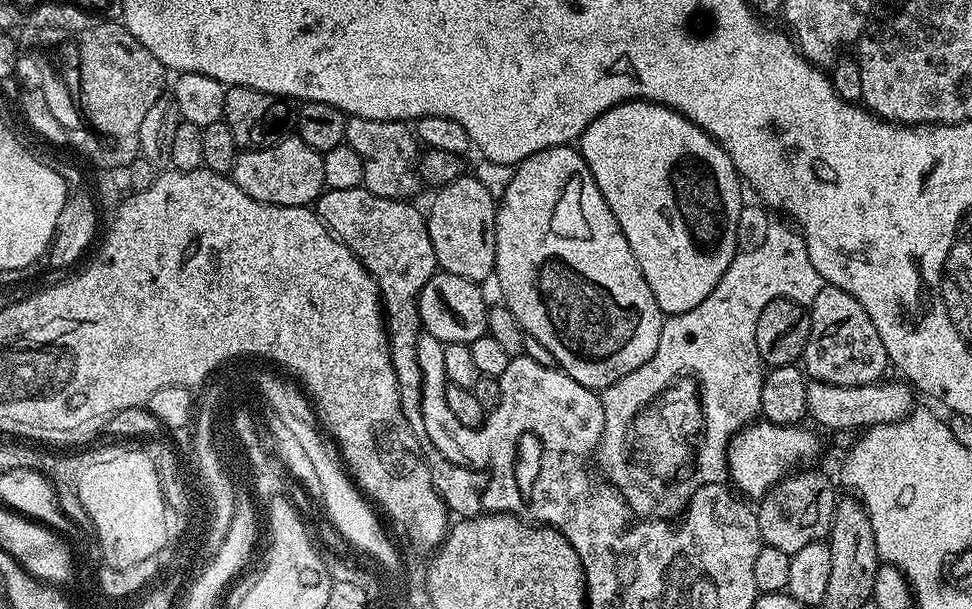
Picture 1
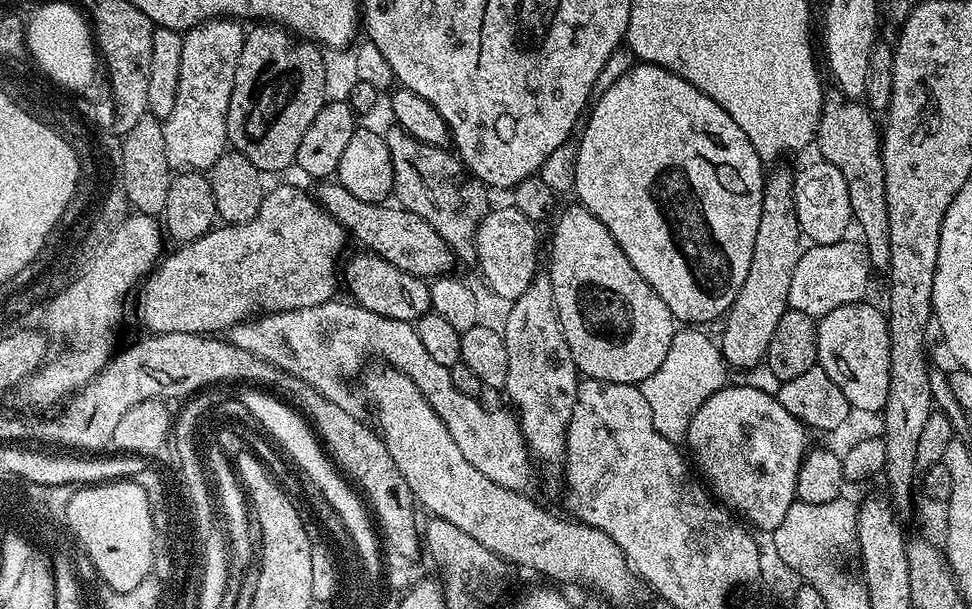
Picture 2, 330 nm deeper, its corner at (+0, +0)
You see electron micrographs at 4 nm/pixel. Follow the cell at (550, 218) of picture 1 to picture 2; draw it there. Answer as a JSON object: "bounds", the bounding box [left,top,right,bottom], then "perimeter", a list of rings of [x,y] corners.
{"bounds":[546,206,678,386],"perimeter":[[[583,206],[575,207],[568,208],[561,214],[560,221],[557,222],[556,229],[552,232],[552,261],[549,262],[548,267],[546,264],[546,273],[550,282],[553,283],[554,303],[558,310],[559,321],[562,324],[562,334],[566,336],[570,354],[573,355],[576,370],[581,377],[601,380],[602,382],[618,382],[619,384],[639,386],[644,383],[646,378],[650,378],[650,374],[654,374],[654,370],[658,370],[658,366],[662,366],[662,362],[670,350],[672,335],[678,330],[677,325],[672,319],[666,302],[662,302],[662,298],[658,298],[658,294],[654,294],[654,290],[642,278],[642,274],[638,274],[638,270],[634,270],[634,266],[630,266],[630,258],[626,258],[626,254],[620,249],[618,242],[614,242],[610,230],[606,230],[606,226],[602,226],[602,222],[598,222],[598,218],[593,212],[588,212]]]}

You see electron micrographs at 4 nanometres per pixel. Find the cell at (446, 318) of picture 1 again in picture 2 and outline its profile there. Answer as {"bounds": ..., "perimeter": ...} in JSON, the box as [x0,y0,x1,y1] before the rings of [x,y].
{"bounds":[342,250,431,322],"perimeter":[[[364,250],[348,264],[348,273],[343,273],[342,280],[348,283],[352,291],[351,299],[361,304],[366,310],[374,314],[382,314],[386,318],[415,322],[430,311],[431,290],[421,277],[406,274],[406,270],[398,270],[390,262],[386,262],[381,256],[373,256],[371,252]]]}

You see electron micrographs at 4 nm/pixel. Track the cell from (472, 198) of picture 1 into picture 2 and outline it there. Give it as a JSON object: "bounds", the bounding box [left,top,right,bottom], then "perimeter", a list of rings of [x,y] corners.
{"bounds":[476,206,540,302],"perimeter":[[[513,206],[507,208],[493,207],[482,218],[482,222],[476,231],[476,264],[480,272],[484,275],[486,283],[492,287],[492,292],[496,296],[501,296],[505,302],[513,302],[525,293],[530,286],[531,280],[538,273],[540,264],[540,236],[536,233],[537,225],[530,218]]]}

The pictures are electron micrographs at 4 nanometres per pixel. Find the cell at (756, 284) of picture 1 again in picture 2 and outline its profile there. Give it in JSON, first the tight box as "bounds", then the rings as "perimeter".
{"bounds":[788,238,872,318],"perimeter":[[[845,238],[834,242],[833,245],[812,244],[801,251],[798,266],[794,266],[794,279],[790,281],[788,307],[793,312],[801,312],[807,316],[819,318],[830,314],[830,310],[838,310],[838,306],[859,303],[865,299],[864,294],[868,290],[870,274],[872,274],[872,267],[863,241]]]}

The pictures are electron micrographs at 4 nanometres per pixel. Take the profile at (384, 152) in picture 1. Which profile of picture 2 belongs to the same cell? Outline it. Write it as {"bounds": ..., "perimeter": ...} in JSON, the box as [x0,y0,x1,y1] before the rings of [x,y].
{"bounds":[383,126,490,266],"perimeter":[[[392,126],[389,132],[385,131],[383,138],[390,150],[390,162],[394,166],[394,196],[395,199],[400,199],[397,200],[399,207],[418,214],[418,218],[426,218],[426,222],[430,222],[430,226],[434,226],[434,230],[438,230],[438,234],[446,238],[457,261],[465,260],[470,266],[475,265],[476,231],[482,218],[490,210],[489,189],[477,176],[473,176],[448,148],[435,148],[426,142],[418,142],[418,138],[414,138],[399,126]]]}

